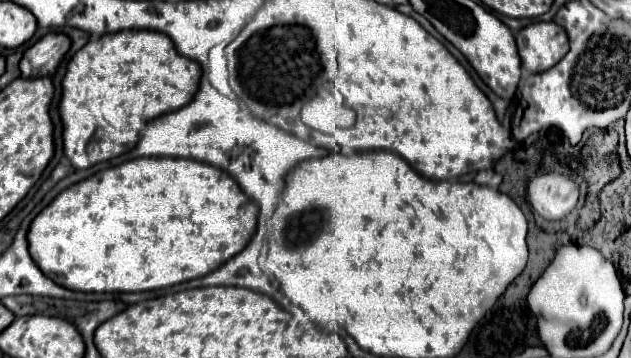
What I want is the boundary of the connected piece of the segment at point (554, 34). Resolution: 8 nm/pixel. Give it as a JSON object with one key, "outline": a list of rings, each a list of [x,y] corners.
{"outline":[[[555,22],[529,24],[515,34],[515,40],[523,68],[531,74],[549,70],[569,50],[567,34]]]}

